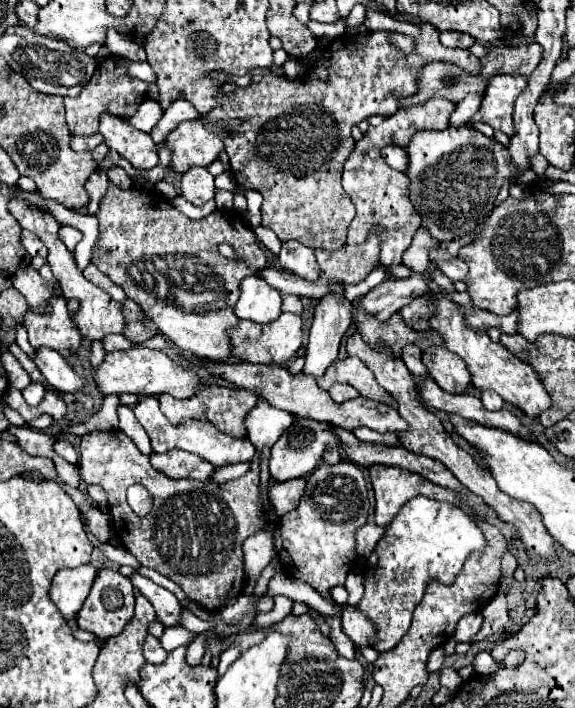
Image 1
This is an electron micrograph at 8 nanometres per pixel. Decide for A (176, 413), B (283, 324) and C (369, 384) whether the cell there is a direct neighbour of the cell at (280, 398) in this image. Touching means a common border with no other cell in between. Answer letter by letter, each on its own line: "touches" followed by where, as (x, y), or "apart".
A: touches (245, 389)
B: touches (259, 363)
C: touches (378, 402)

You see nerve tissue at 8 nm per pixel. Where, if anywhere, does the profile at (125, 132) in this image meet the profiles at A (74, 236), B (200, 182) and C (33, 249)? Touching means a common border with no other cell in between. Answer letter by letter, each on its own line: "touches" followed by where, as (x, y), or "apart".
A: apart
B: apart
C: apart

